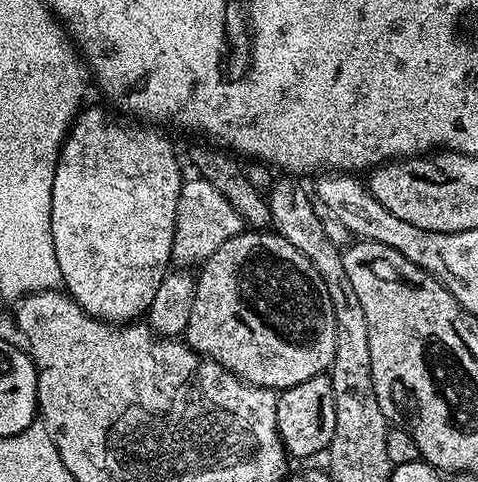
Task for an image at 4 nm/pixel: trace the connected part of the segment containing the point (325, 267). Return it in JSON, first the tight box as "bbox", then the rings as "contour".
{"bbox":[267,178,349,290],"contour":[[[279,178],[274,181],[267,196],[267,204],[271,208],[271,224],[278,235],[285,237],[290,245],[295,246],[297,250],[301,251],[301,254],[313,262],[317,272],[326,282],[326,289],[330,290],[331,280],[349,280],[349,276],[345,274],[342,251],[329,238],[326,223],[317,214],[316,205],[313,203],[308,189],[306,192],[295,180],[298,179]]]}

